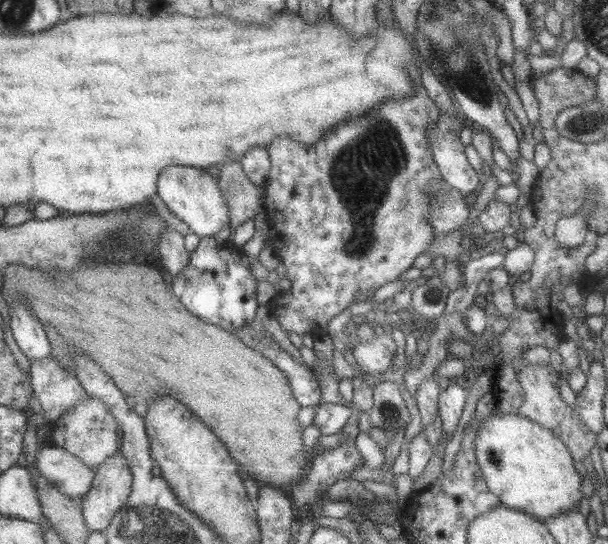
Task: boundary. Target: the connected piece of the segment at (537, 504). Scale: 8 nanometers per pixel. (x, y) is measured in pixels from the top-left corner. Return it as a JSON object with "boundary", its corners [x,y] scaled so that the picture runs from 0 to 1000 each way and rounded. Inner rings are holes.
{"boundary":[[[808,756],[783,789],[778,809],[781,847],[798,882],[801,899],[819,914],[832,934],[862,941],[893,958],[931,945],[941,934],[951,934],[957,866],[944,851],[928,814],[908,798],[906,790],[849,759],[824,759]]]}

